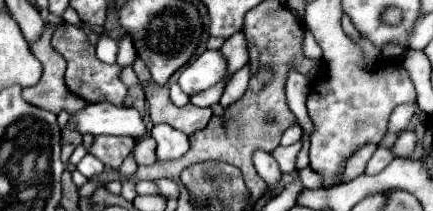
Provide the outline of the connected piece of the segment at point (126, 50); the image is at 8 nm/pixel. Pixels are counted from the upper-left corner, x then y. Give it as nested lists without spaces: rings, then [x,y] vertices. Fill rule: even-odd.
[[[123,36],[123,40],[119,40],[119,56],[117,56],[117,64],[119,66],[133,66],[135,62],[135,48],[129,40],[129,36]]]

